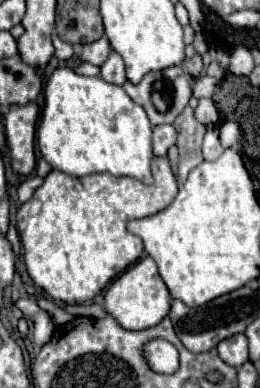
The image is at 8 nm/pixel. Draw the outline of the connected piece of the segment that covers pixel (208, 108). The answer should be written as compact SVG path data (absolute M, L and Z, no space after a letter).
M200 99L200 101L198 101L198 107L194 109L194 115L196 115L196 119L198 119L202 125L206 125L206 127L218 125L218 111L216 111L212 99Z

